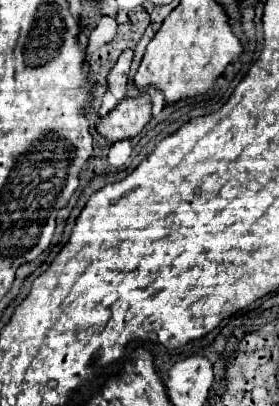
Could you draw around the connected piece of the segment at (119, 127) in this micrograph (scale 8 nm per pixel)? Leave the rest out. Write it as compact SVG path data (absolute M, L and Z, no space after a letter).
M139 94L135 98L123 98L107 116L97 124L97 132L109 142L125 140L137 136L145 124L151 120L151 98L149 94Z

